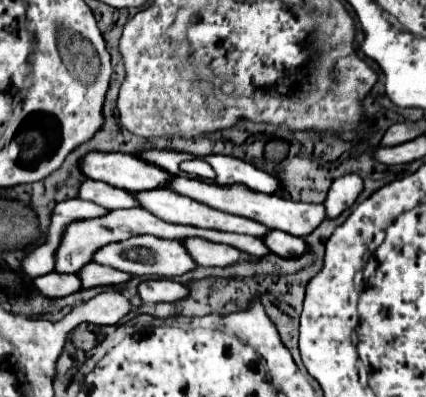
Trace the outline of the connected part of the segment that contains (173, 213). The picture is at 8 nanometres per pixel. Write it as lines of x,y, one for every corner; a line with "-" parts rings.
151,189
151,191
139,191
139,193
131,193
139,205
143,209
147,209
149,213
157,215
163,221
169,223
183,223
183,225
195,225
195,227
207,227
207,229
221,229
221,231
233,231
233,233
245,233
245,235
253,235
253,237
263,237
269,229
253,219
245,219
245,217
237,217
231,213
223,213
217,209
211,209
207,205
201,205
197,201
191,201
189,197
177,195
169,189

